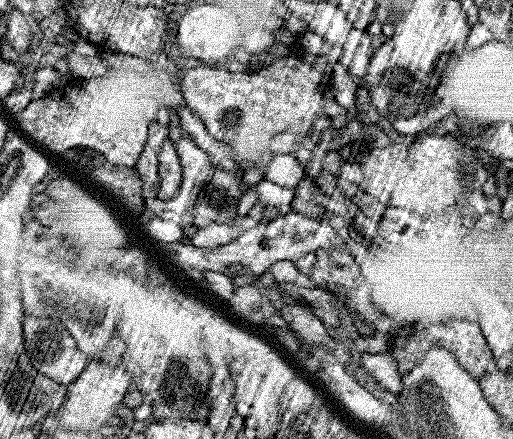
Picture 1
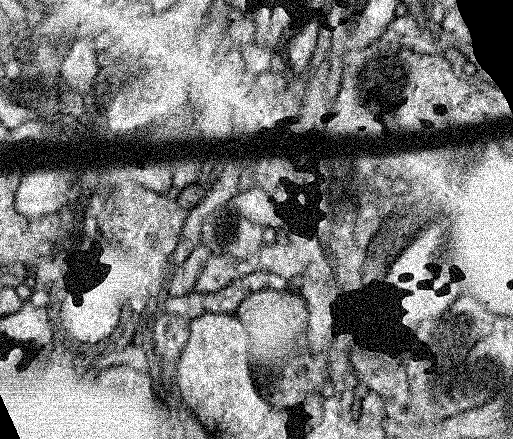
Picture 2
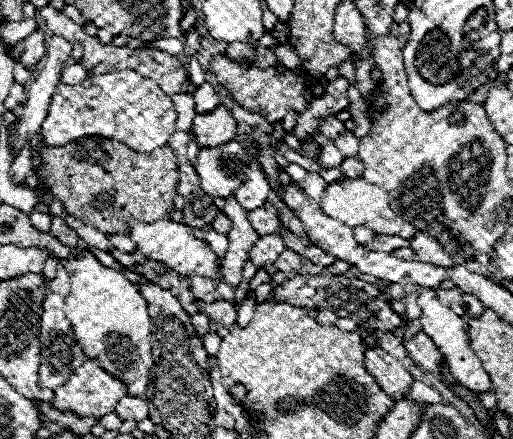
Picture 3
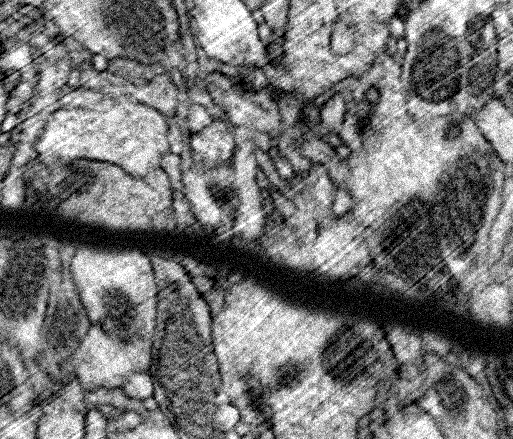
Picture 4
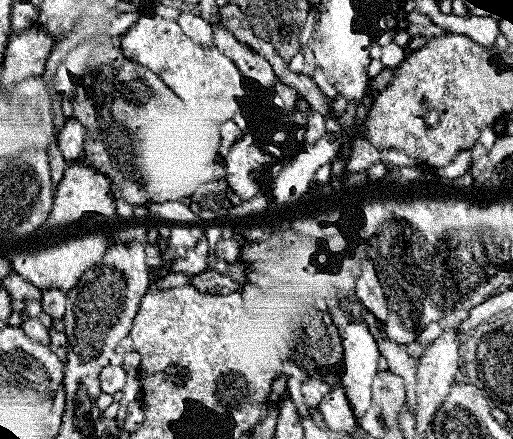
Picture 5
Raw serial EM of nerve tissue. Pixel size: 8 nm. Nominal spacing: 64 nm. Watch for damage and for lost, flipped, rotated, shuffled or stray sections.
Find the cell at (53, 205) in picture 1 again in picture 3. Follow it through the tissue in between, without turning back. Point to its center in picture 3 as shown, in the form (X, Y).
(7, 227)

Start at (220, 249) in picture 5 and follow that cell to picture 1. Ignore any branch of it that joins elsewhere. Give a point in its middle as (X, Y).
(285, 272)

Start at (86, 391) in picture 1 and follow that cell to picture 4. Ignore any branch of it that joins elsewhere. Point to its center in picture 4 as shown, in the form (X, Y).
(102, 361)

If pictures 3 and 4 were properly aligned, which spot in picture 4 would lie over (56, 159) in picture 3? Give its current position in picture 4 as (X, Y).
(51, 188)

